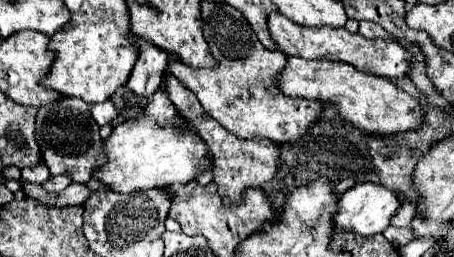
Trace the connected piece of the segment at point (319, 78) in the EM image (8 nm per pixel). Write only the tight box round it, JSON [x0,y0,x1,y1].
[278,56,424,136]

